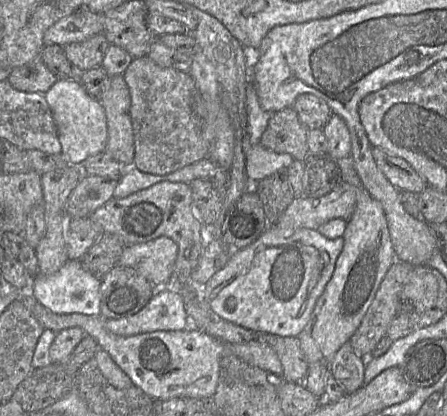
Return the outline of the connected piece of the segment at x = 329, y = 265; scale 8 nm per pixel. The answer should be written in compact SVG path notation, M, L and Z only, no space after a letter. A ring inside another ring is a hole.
M268 228L251 245L233 250L227 264L205 283L203 300L210 312L257 334L297 337L331 279L343 238L328 239L317 230Z

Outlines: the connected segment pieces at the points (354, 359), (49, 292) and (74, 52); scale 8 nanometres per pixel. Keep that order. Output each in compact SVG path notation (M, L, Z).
M349 341L340 347L329 362L329 372L345 394L354 393L363 387L365 362L366 358L358 356Z
M68 260L56 273L37 274L31 278L29 293L46 308L57 314L81 313L91 316L101 314L101 278L87 272L79 260Z
M103 33L63 46L68 60L83 71L100 67L110 46Z

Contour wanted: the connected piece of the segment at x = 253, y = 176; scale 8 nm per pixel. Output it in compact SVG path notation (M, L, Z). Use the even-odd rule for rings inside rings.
M261 144L252 146L245 155L245 170L251 183L257 183L279 170L287 170L294 158L275 153Z

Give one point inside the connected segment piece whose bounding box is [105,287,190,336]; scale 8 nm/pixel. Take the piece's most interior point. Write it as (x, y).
(165, 311)

